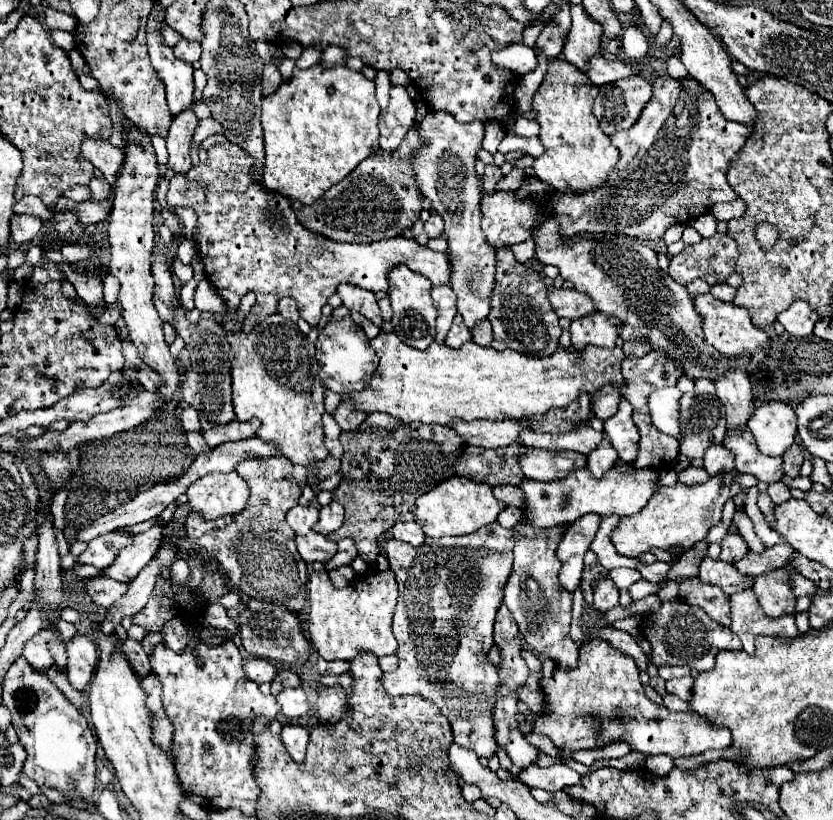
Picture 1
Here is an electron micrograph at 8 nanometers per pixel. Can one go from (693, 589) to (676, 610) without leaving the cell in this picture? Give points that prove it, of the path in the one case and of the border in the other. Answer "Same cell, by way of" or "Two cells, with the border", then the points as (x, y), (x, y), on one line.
Two cells, with the border (679, 598), (690, 605), (701, 607), (720, 625), (730, 626)

